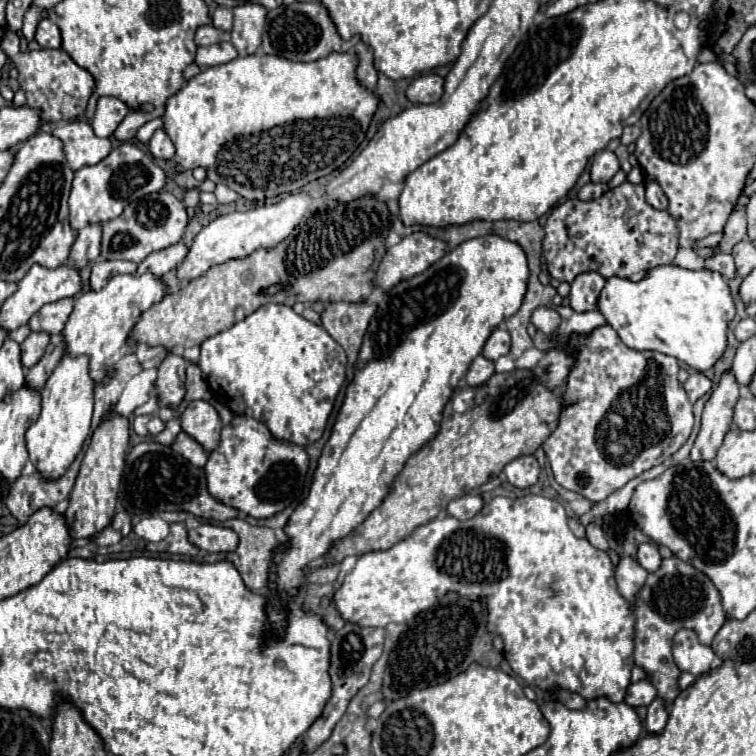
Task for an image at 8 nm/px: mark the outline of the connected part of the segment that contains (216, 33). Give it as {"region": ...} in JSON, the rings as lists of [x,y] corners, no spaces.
{"region":[[[202,26],[196,32],[196,46],[208,46],[208,44],[218,44],[218,42],[228,42],[230,40],[230,32],[224,32],[220,28],[214,26]]]}

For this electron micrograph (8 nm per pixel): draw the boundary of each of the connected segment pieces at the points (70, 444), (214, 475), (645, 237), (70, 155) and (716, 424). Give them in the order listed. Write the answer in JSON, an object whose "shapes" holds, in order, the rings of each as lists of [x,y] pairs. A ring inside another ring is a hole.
{"shapes":[[[[64,354],[42,388],[40,418],[26,432],[30,462],[44,478],[60,478],[72,464],[90,432],[94,410],[94,380],[90,378],[90,358]]],[[[236,416],[222,428],[220,444],[208,454],[204,470],[208,492],[216,500],[260,520],[272,518],[308,496],[308,466],[310,458],[302,446],[272,438],[270,430],[254,418]]],[[[624,182],[608,192],[604,192],[596,200],[582,202],[578,198],[570,198],[562,204],[558,204],[546,224],[544,224],[544,258],[548,264],[548,272],[552,278],[560,282],[572,282],[578,274],[584,272],[598,272],[602,278],[628,278],[632,282],[640,282],[648,276],[652,268],[672,264],[676,252],[678,252],[678,228],[674,224],[674,218],[668,212],[658,212],[650,208],[644,196],[644,184],[630,184]]],[[[74,120],[66,122],[62,126],[56,126],[52,130],[54,136],[58,136],[64,142],[66,160],[74,170],[80,170],[82,166],[98,164],[104,160],[112,150],[110,138],[98,138],[86,120]]],[[[732,372],[722,374],[718,386],[714,386],[710,400],[702,412],[702,428],[690,452],[692,462],[714,460],[716,452],[724,440],[724,434],[732,426],[732,406],[740,398],[740,388],[732,376]]]]}

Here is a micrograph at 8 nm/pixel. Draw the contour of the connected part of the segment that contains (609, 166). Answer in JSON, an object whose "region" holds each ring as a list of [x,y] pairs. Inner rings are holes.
{"region":[[[600,150],[594,158],[592,158],[592,166],[590,166],[590,178],[596,184],[606,184],[612,180],[612,176],[620,170],[618,166],[618,158],[612,150]]]}

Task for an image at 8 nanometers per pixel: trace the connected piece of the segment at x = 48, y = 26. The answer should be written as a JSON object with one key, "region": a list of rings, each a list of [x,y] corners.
{"region":[[[48,18],[40,20],[38,28],[36,28],[36,38],[34,38],[42,48],[60,48],[62,46],[62,38],[60,38],[60,30],[54,22],[50,22]]]}

